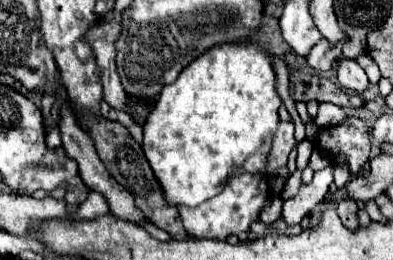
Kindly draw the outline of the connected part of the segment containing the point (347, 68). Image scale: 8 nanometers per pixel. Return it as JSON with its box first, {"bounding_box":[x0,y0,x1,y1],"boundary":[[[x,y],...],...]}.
{"bounding_box":[336,59,368,91],"boundary":[[[340,59],[336,75],[338,75],[340,85],[350,91],[364,91],[368,87],[368,77],[364,69],[352,59]]]}

